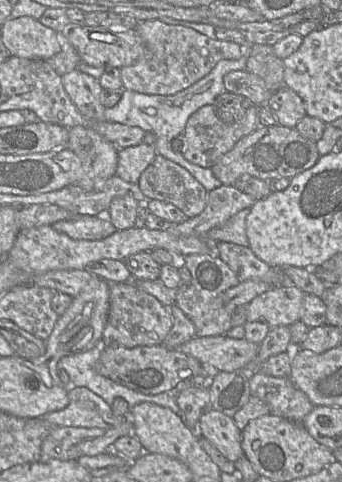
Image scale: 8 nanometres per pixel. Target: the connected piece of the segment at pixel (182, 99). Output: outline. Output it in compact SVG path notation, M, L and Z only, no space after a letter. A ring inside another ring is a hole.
M246 42L241 46L242 55L239 59L220 60L205 77L173 95L148 95L123 89L119 102L113 107L105 108L105 120L127 126L139 127L144 131L153 133L156 137L154 148L157 154L186 169L207 192L220 187L223 184L214 176L210 168L203 168L190 163L181 153L175 152L172 149L171 142L176 136L183 133L188 118L194 112L205 105L213 105L216 97L226 92L223 78L227 73L231 71L245 70L252 45Z

